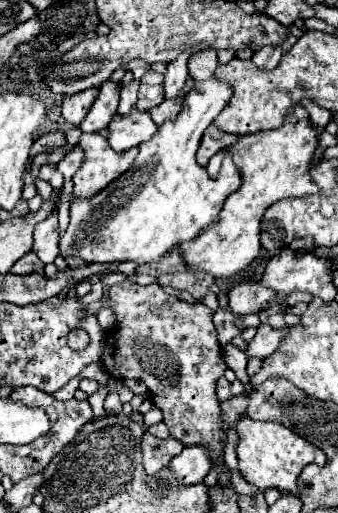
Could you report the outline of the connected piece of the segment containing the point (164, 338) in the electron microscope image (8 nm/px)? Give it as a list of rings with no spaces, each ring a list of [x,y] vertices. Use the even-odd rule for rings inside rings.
[[[131,280],[111,286],[107,300],[91,302],[87,306],[87,312],[91,316],[97,316],[101,306],[109,306],[117,318],[115,326],[105,336],[105,346],[101,356],[101,362],[109,372],[109,376],[121,380],[135,378],[143,382],[149,388],[153,404],[163,412],[163,422],[167,424],[169,434],[181,440],[185,446],[195,446],[195,444],[207,446],[211,450],[213,460],[217,460],[225,448],[227,432],[225,432],[225,424],[221,422],[219,400],[215,396],[215,382],[219,376],[223,376],[227,364],[221,356],[221,346],[211,320],[213,312],[201,302],[185,302],[177,296],[167,294],[159,284],[141,286]]]

